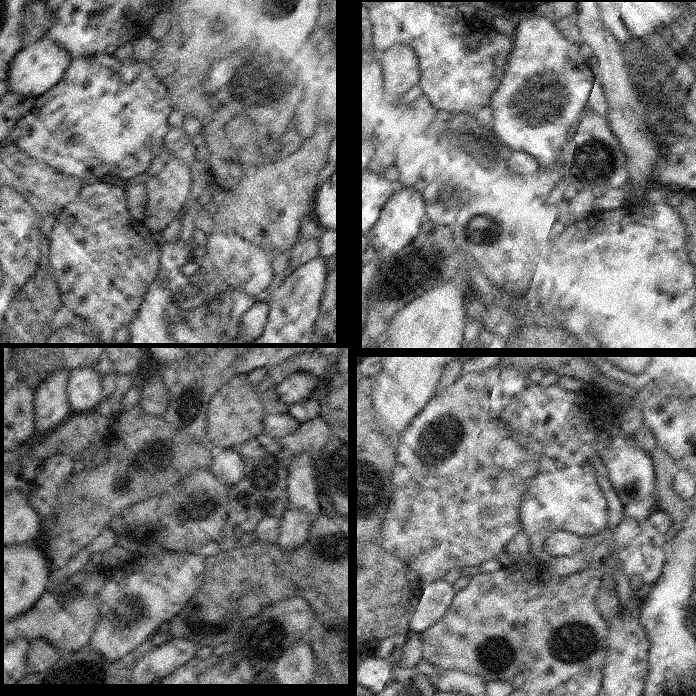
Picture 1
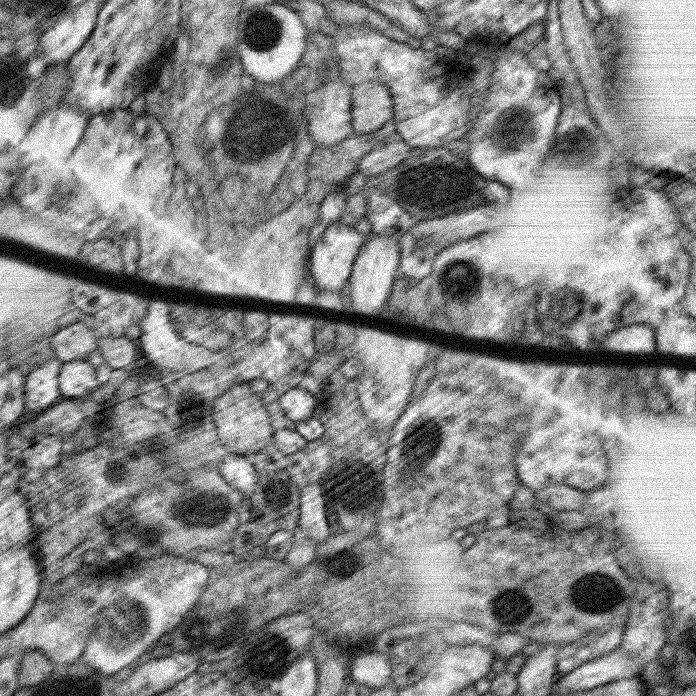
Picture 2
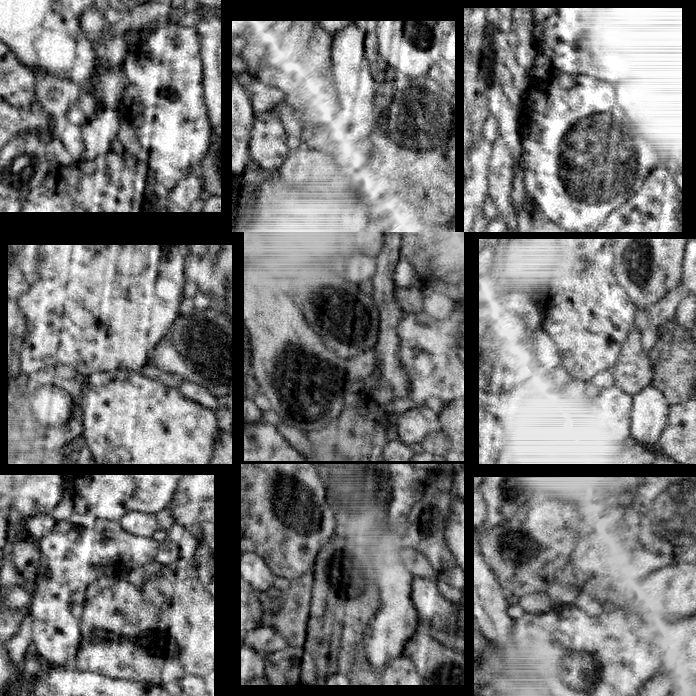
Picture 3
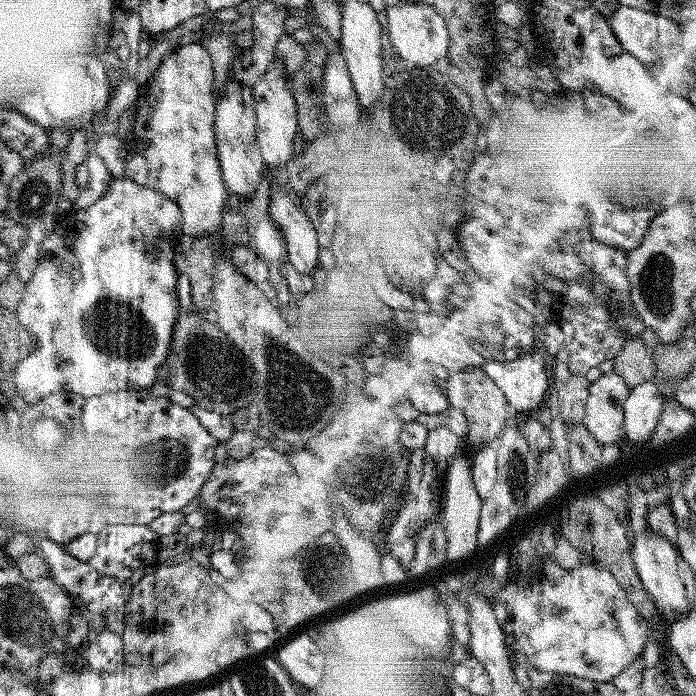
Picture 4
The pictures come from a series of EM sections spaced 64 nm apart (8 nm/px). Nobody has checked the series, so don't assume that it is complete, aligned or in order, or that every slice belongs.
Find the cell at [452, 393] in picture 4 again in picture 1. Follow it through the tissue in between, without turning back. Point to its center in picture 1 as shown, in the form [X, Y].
[234, 417]

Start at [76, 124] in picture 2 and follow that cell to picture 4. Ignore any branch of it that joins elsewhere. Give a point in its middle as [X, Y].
[686, 129]

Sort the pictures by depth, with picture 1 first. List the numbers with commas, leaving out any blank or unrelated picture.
1, 2, 3, 4

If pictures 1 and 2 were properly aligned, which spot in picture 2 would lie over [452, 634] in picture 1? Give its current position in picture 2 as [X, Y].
[462, 588]

